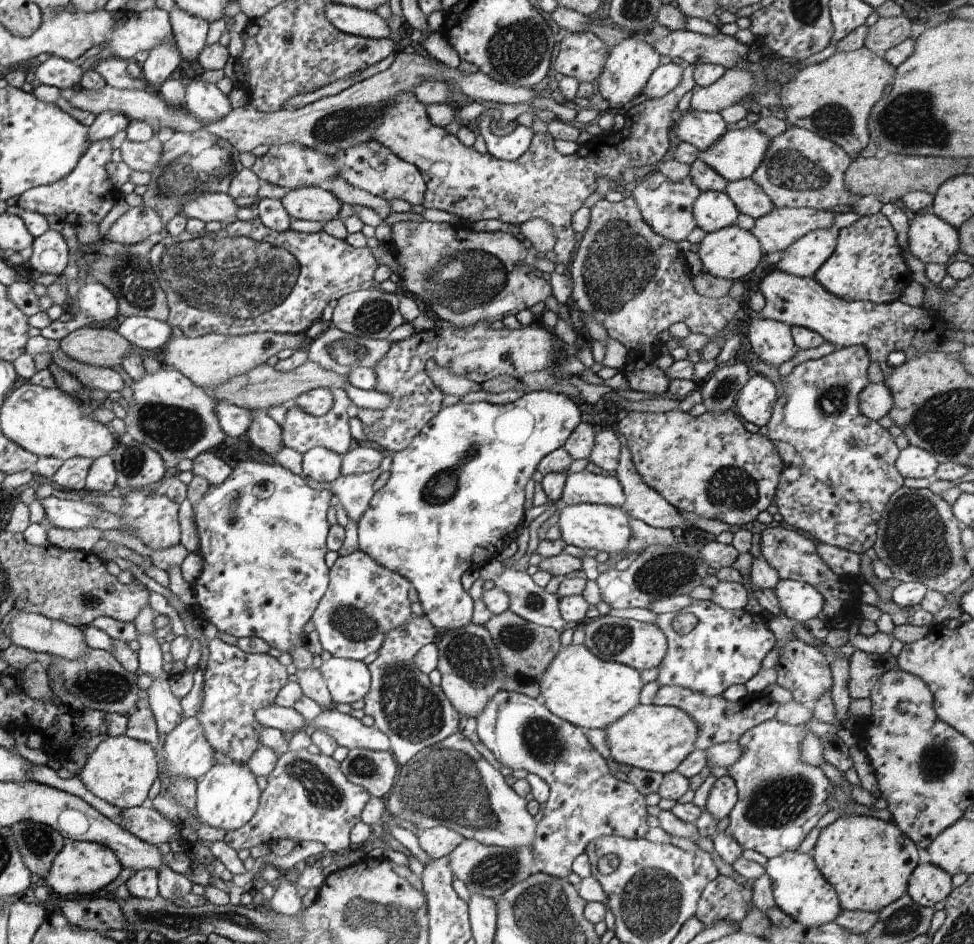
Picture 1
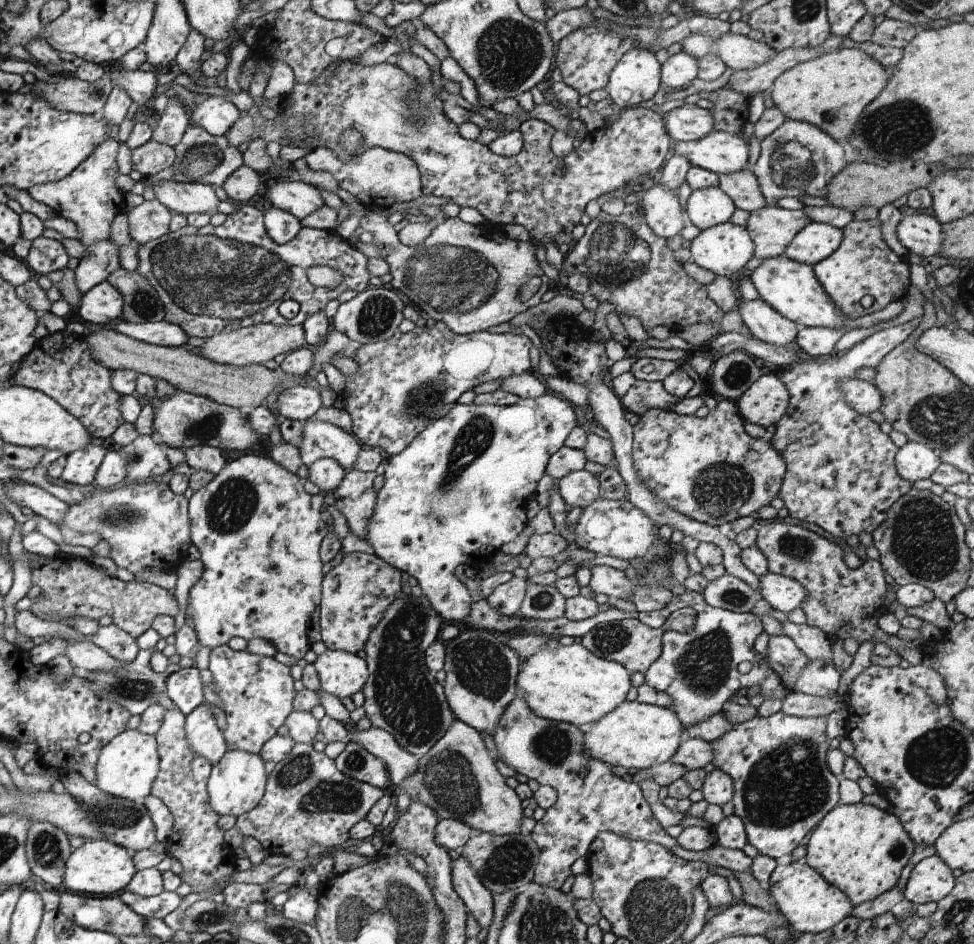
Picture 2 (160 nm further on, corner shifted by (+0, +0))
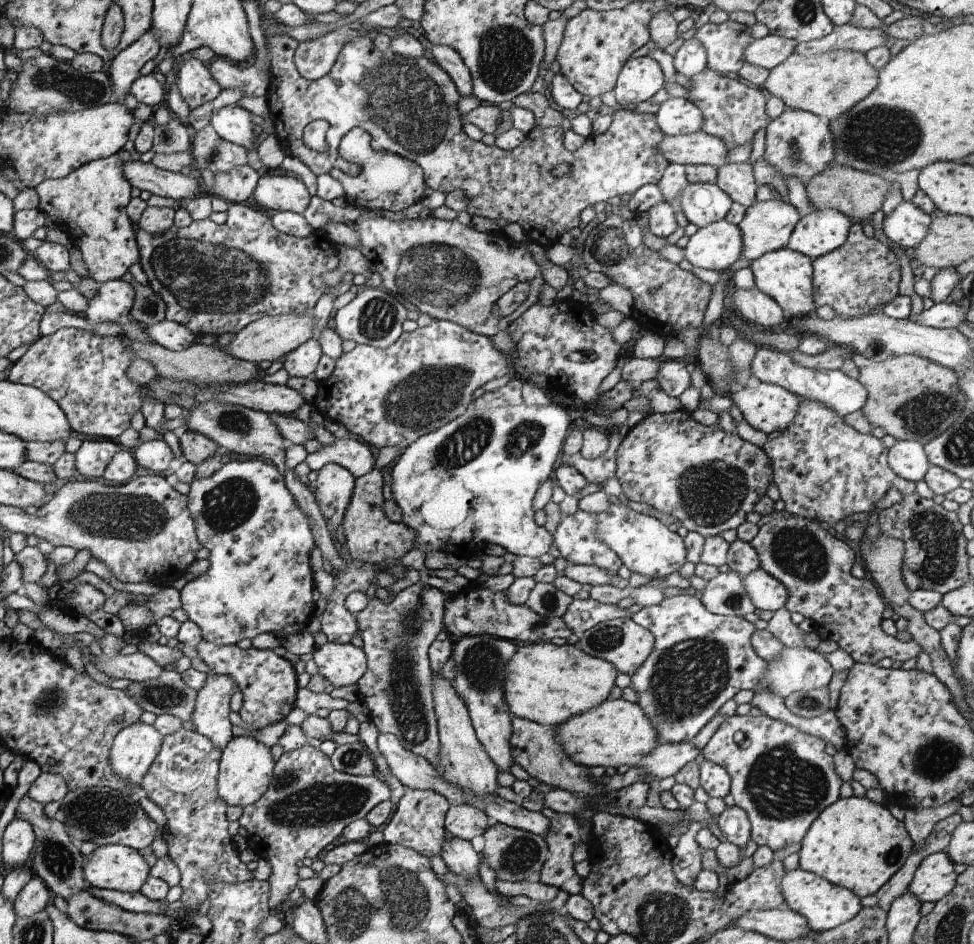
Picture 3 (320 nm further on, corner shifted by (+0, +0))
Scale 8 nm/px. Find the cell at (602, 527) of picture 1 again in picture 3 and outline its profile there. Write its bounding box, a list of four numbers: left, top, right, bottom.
[597,505,686,578]

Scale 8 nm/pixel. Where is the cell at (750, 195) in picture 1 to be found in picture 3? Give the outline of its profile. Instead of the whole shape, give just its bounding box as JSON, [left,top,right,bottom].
[716,162,758,208]

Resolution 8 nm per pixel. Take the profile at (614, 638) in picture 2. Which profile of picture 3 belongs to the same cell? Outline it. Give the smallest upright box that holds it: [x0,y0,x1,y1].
[576,617,655,675]

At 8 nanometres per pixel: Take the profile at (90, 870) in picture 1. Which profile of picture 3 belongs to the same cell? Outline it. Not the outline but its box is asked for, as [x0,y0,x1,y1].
[83,845,152,893]

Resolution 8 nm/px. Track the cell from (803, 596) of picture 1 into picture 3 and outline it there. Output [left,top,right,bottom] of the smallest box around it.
[742,568,789,612]

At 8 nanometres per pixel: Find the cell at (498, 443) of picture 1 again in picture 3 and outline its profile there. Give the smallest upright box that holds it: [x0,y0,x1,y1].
[392,400,574,558]

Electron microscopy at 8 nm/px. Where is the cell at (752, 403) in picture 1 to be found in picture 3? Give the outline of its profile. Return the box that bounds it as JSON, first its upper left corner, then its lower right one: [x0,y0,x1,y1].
[729,383,801,434]

